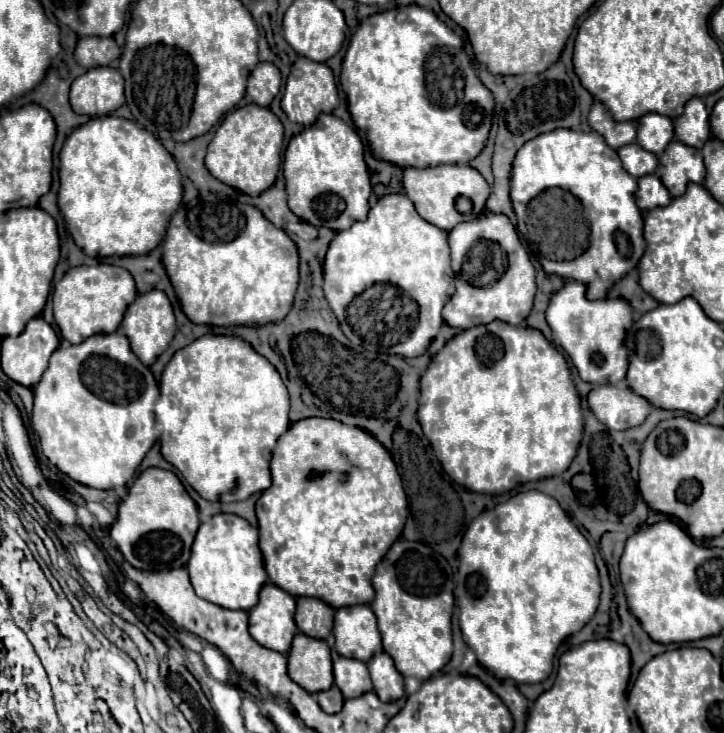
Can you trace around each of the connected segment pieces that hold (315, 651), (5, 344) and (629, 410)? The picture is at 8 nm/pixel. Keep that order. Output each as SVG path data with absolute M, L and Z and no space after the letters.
M296 634L288 654L288 676L310 694L328 690L334 680L328 644L306 634Z
M38 316L28 322L20 336L8 336L2 340L2 370L14 382L32 388L36 382L40 382L56 348L56 332Z
M596 386L588 394L588 406L610 430L628 430L640 426L650 414L650 402L630 388Z

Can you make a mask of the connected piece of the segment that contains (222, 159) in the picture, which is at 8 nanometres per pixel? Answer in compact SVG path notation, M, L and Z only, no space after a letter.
M246 104L224 116L220 128L216 130L212 142L208 144L206 168L220 182L248 194L256 196L268 190L278 176L282 152L282 122L272 114L270 108L256 104Z

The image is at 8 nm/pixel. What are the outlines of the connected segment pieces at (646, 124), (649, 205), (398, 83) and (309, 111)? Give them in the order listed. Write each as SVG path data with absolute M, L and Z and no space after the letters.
M646 114L640 120L636 120L636 142L652 152L652 154L662 154L668 142L674 138L674 126L672 120L662 116L662 114Z
M648 174L638 180L638 192L636 192L636 204L640 210L652 210L656 206L668 206L670 194L664 190L664 184L656 174Z
M412 4L412 6L404 6L404 8L392 8L392 10L386 10L386 12L378 12L370 18L366 18L358 26L354 36L350 38L350 44L348 44L344 62L342 62L340 85L342 90L348 94L348 110L352 114L352 120L354 120L356 128L366 132L366 140L370 144L370 150L378 160L396 164L400 168L428 168L428 166L440 166L440 164L468 164L472 158L476 158L480 154L480 150L484 148L484 144L488 140L488 132L490 132L490 126L492 126L492 110L494 110L492 92L476 76L468 54L462 50L462 40L458 36L454 36L454 32L444 22L440 22L436 18L436 14L428 8Z
M298 58L290 70L290 76L286 80L286 90L282 96L282 110L286 112L286 116L296 124L310 126L312 122L316 122L316 118L322 112L330 114L334 112L336 106L338 106L338 88L332 70L322 62Z

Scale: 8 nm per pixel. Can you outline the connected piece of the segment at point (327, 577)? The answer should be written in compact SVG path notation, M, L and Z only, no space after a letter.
M304 418L280 436L272 454L272 486L256 502L260 550L272 584L292 596L312 596L332 608L370 604L372 574L392 542L402 534L408 500L388 450L368 432L330 418Z

